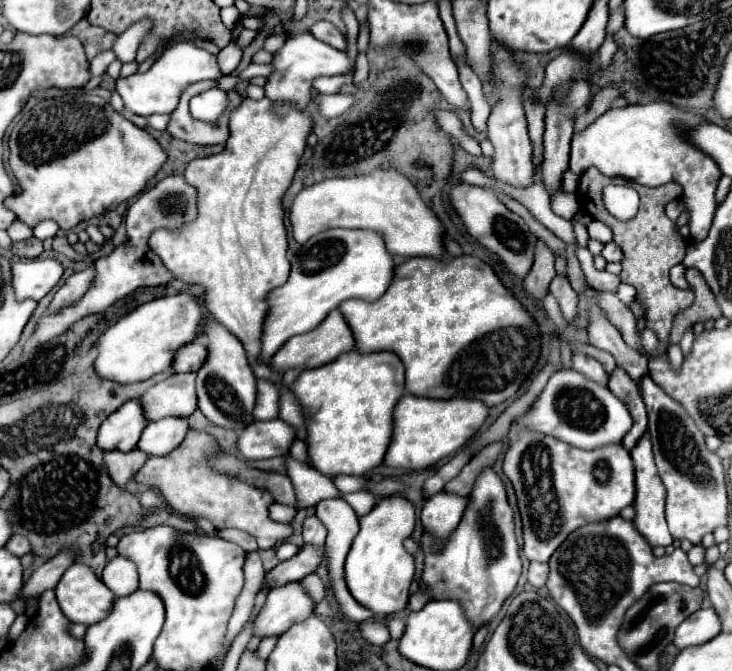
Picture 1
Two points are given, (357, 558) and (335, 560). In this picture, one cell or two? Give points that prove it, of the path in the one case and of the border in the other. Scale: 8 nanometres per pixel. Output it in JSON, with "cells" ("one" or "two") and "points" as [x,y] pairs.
{"cells":"two","points":[[359,518],[360,532],[356,535],[346,557],[345,582],[357,604],[369,609],[375,616]]}

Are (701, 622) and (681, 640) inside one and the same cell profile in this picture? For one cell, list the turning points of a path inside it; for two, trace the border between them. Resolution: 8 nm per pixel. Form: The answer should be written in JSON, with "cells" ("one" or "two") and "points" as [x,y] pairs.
{"cells":"one","points":[[688,638]]}

